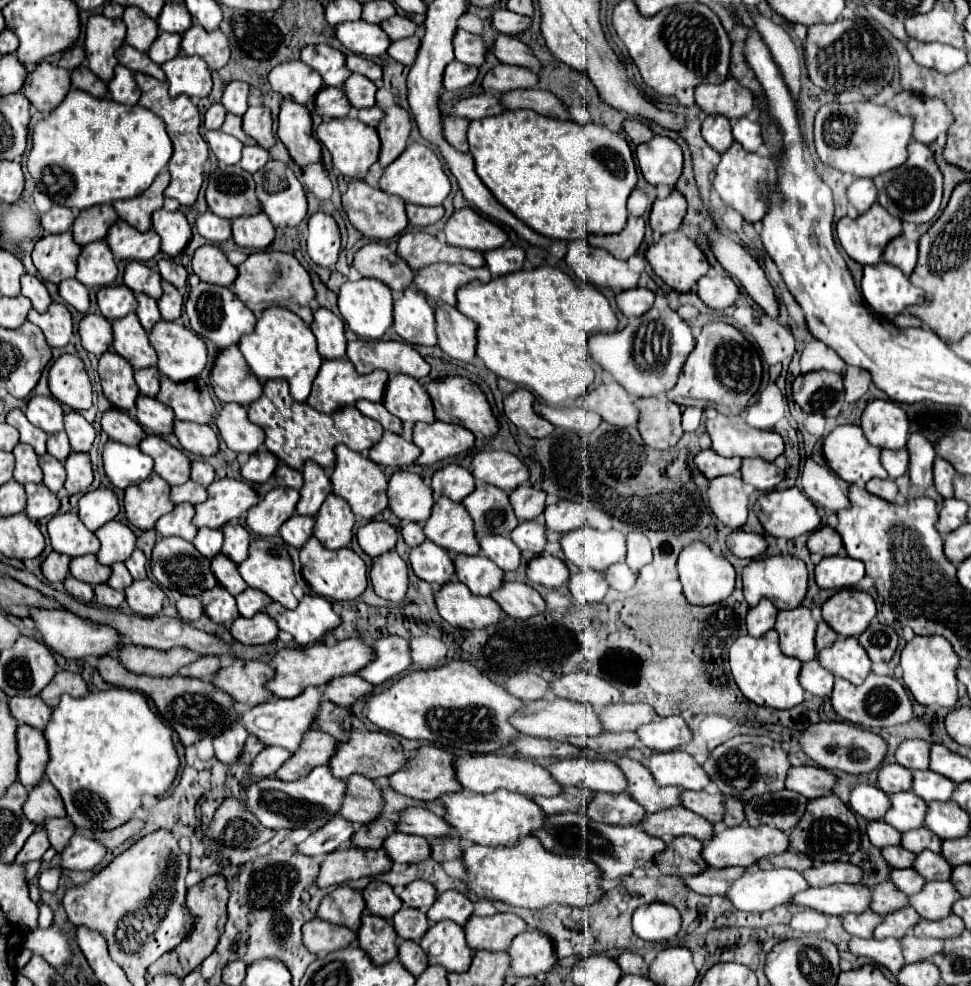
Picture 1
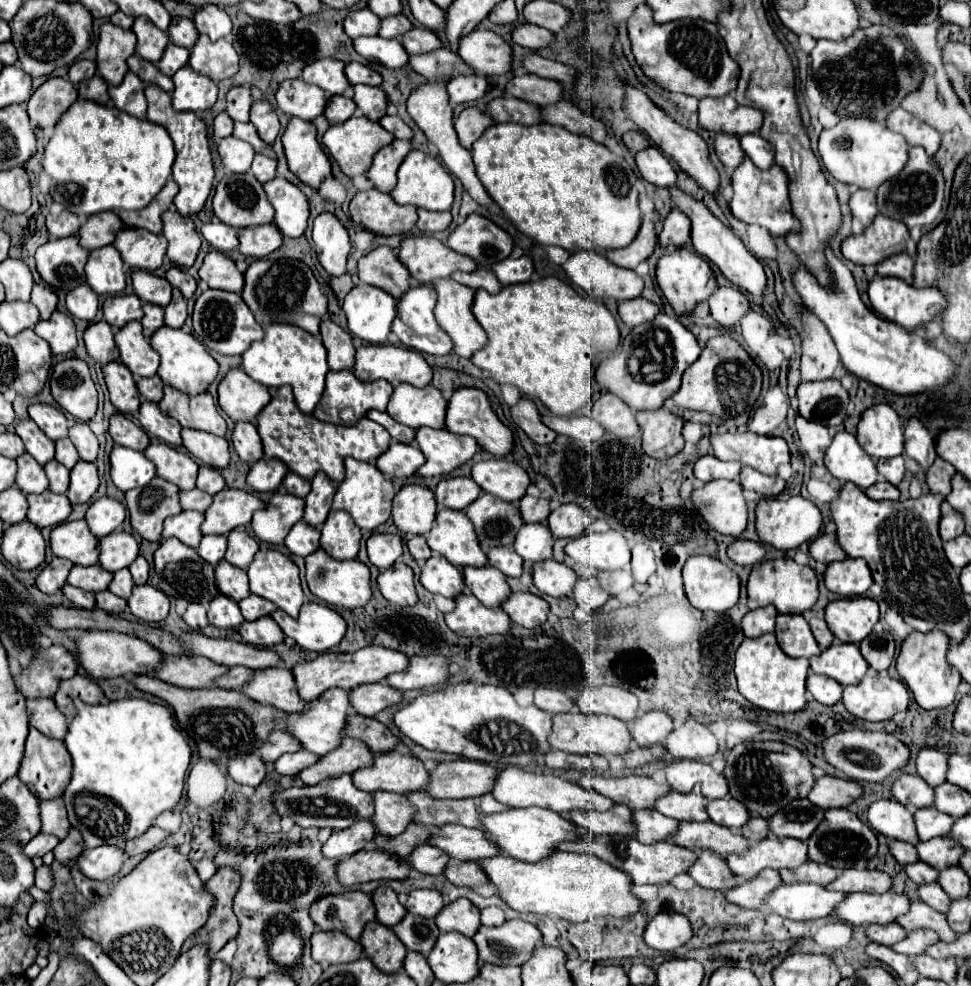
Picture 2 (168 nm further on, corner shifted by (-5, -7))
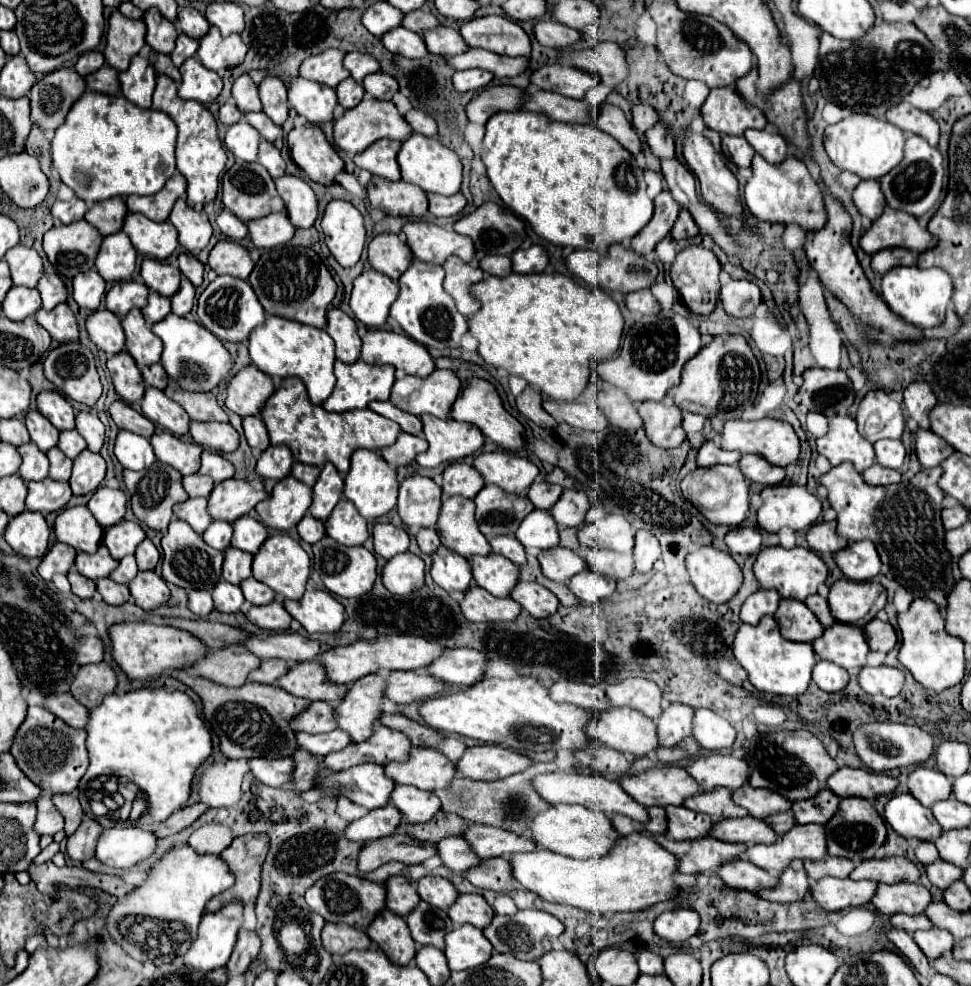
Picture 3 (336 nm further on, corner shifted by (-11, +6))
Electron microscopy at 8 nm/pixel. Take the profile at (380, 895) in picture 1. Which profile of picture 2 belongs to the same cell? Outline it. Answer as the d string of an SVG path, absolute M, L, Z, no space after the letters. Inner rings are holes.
M387 886L373 892L373 902L377 908L377 920L389 928L399 924L403 920L403 916L407 914L407 910L399 904L397 894Z

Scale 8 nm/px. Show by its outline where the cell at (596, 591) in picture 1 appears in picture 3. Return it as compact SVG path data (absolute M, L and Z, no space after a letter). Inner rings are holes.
M585 569L579 575L575 575L567 587L577 595L581 603L597 605L615 591L615 581L607 579L605 575L599 575L597 571Z

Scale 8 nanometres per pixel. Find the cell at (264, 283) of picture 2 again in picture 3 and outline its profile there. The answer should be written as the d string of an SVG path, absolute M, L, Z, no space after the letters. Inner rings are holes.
M281 245L265 251L255 263L255 269L249 275L249 283L259 303L269 315L279 315L319 329L323 329L327 323L325 321L327 305L335 299L337 291L331 273L327 271L317 253L309 247L291 247L291 245Z

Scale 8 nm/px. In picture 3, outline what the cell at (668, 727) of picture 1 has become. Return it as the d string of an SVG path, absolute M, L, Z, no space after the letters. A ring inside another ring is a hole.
M697 709L693 719L693 737L699 747L707 751L729 749L735 741L735 729L731 723L711 709Z

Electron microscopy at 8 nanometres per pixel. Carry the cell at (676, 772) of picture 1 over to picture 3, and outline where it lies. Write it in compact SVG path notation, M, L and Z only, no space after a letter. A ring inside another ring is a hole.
M711 751L687 763L687 773L699 783L701 789L729 787L737 789L747 783L747 763L729 753Z

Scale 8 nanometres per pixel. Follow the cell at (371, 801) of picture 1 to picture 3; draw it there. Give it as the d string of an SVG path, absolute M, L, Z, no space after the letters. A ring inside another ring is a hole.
M395 785L389 797L389 805L395 805L407 823L425 823L441 809L441 801L435 793L409 785Z

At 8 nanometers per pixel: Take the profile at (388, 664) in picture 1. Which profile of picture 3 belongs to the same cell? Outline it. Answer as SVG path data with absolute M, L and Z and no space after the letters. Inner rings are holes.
M443 649L439 659L427 665L425 671L439 681L469 687L485 677L485 663L487 657L475 649Z

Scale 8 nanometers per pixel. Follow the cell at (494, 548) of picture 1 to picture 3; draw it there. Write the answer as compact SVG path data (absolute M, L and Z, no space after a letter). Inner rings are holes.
M513 535L493 537L491 539L491 549L493 549L493 553L507 557L515 565L523 565L525 563L525 549L523 549L523 545Z

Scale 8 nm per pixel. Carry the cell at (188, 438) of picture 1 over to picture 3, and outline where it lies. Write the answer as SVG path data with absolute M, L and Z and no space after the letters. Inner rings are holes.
M191 421L189 433L195 443L221 453L233 453L239 447L239 433L229 423Z

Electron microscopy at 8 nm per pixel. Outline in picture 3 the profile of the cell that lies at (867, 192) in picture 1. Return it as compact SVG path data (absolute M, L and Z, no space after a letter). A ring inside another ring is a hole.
M875 179L861 181L857 185L857 189L853 191L853 203L863 217L869 217L871 221L877 219L885 207L885 199L883 199L879 181L875 181Z

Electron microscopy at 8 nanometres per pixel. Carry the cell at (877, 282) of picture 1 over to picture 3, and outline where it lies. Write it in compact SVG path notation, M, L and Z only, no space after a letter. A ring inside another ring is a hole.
M893 267L881 279L881 295L889 309L901 315L915 327L935 327L945 319L949 297L953 295L953 283L943 269L919 269L919 267Z

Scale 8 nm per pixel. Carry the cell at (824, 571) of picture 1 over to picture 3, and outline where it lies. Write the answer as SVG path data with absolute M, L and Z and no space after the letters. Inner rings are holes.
M871 541L849 543L843 551L835 553L835 563L851 581L873 579L881 569L877 549Z

